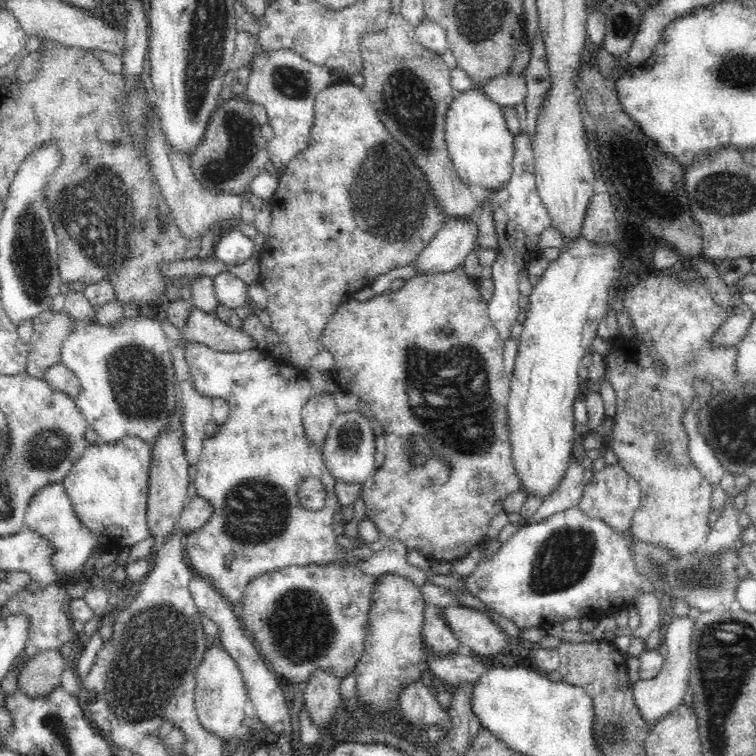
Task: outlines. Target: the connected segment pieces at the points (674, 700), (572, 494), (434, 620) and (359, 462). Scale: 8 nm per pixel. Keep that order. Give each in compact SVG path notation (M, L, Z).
M688 615L675 616L662 638L662 643L666 643L662 670L656 678L640 679L634 682L635 704L650 726L664 718L666 714L673 712L679 705L684 704L685 693L687 688L690 687L688 676L691 665L691 632L693 626L694 621Z
M572 458L569 462L569 470L566 471L565 478L561 480L561 483L558 484L556 490L552 495L549 496L548 499L545 499L540 509L534 514L534 517L530 517L530 520L526 520L526 522L519 522L518 528L520 526L524 526L526 524L534 524L539 521L546 520L546 518L553 516L554 514L569 510L570 508L579 508L580 498L582 498L582 494L584 492L584 488L586 486L586 481L584 480L584 472L585 468L576 461L576 459Z
M426 604L423 613L422 644L438 653L455 653L460 650L460 643L454 631L445 619L441 605Z
M358 411L339 412L321 444L323 462L327 470L338 481L363 486L377 469L375 465L376 439L377 436L364 415Z

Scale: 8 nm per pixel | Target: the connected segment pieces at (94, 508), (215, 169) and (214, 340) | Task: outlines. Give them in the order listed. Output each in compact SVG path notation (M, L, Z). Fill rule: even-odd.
M129 434L115 442L97 441L95 444L87 444L82 456L75 460L71 469L61 480L72 511L79 523L95 536L99 551L118 554L126 546L134 546L149 536L149 521L146 516L149 500L151 445Z
M235 95L221 100L211 115L200 146L190 152L189 163L194 177L206 190L242 196L248 192L251 182L268 162L269 142L262 137L261 125L254 118L250 105L250 101Z
M195 307L181 329L188 342L204 344L217 352L245 352L256 349L256 339L243 328L231 327L217 316Z

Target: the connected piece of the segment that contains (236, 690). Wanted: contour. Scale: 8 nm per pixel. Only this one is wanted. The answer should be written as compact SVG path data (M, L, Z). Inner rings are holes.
M212 642L210 646L207 646L195 677L195 708L201 724L210 733L216 733L223 741L241 736L244 733L243 720L249 701L247 688L237 661L224 647L220 648L220 642L218 644Z

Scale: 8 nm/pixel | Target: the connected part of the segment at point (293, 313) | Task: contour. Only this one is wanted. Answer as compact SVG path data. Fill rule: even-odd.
M349 80L332 83L318 93L314 104L314 120L312 132L310 134L308 146L304 151L297 154L278 175L279 185L275 194L270 198L271 204L271 224L266 244L259 255L260 275L258 284L266 289L268 293L268 307L271 318L271 328L278 335L280 342L288 346L292 365L300 369L308 368L312 358L323 349L321 334L328 322L328 319L338 310L338 308L354 299L354 294L362 288L369 287L370 284L390 270L413 265L422 252L436 236L440 228L444 228L447 220L440 215L439 207L434 208L434 200L430 200L430 192L426 192L426 180L422 180L422 172L414 168L414 162L410 160L410 154L398 144L386 128L386 125L379 119L376 109L372 106L368 95L364 89L352 84Z

